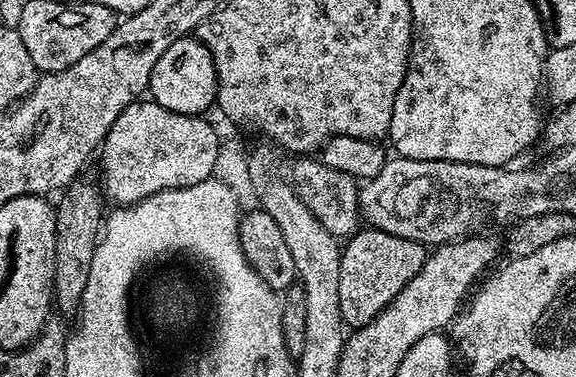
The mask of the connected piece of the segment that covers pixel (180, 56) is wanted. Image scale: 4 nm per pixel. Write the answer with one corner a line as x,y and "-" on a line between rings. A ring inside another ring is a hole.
192,35
178,39
166,47
162,59
154,63
152,77
148,80
151,100
175,113
189,115
207,114
207,109
213,108
217,88
216,68
210,51

